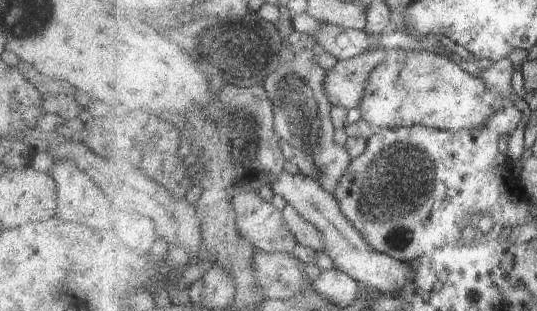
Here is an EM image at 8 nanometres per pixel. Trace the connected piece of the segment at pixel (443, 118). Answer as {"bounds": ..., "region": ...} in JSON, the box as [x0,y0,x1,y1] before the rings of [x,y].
{"bounds":[362,50,511,132],"region":[[[388,50],[387,60],[372,72],[367,83],[367,94],[362,104],[363,119],[377,129],[398,129],[403,127],[431,127],[432,129],[459,132],[484,129],[490,120],[504,111],[511,102],[496,89],[489,88],[486,80],[463,70],[449,56],[436,52]]]}

